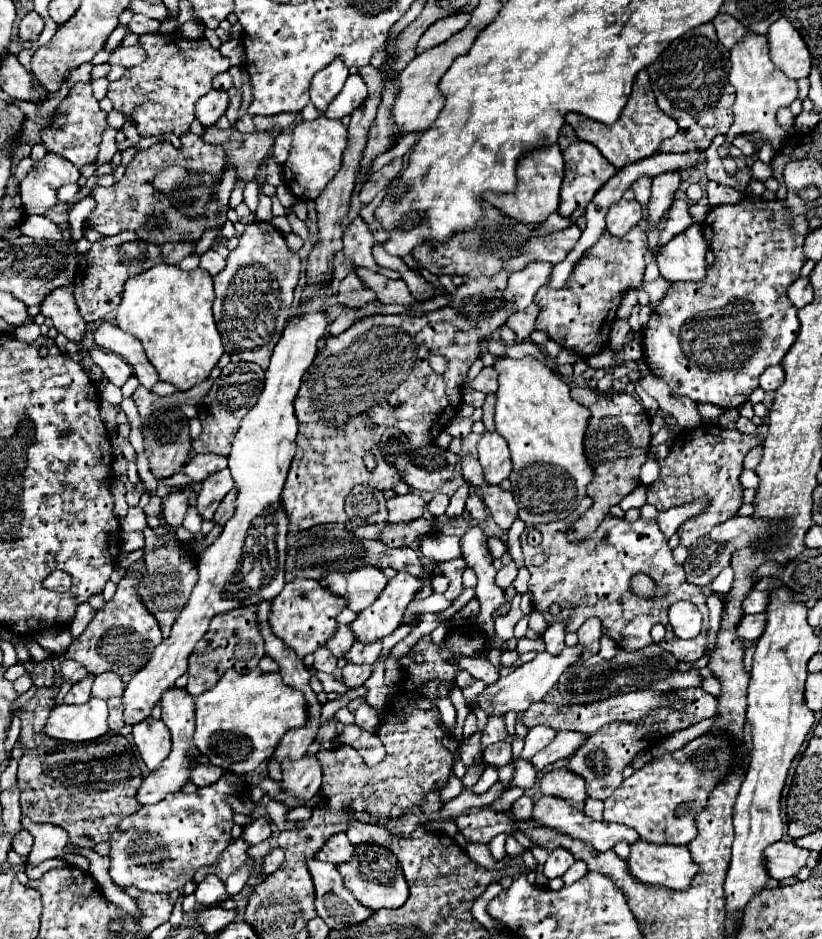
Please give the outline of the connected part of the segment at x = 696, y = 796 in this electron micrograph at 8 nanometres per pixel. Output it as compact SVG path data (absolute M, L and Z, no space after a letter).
M750 722L742 728L742 748L734 744L730 732L706 732L696 740L688 742L684 748L654 758L636 770L630 778L614 790L610 798L604 800L604 820L618 822L634 828L642 840L654 844L688 844L696 838L696 816L702 806L708 804L710 792L738 766L746 768L750 762Z

